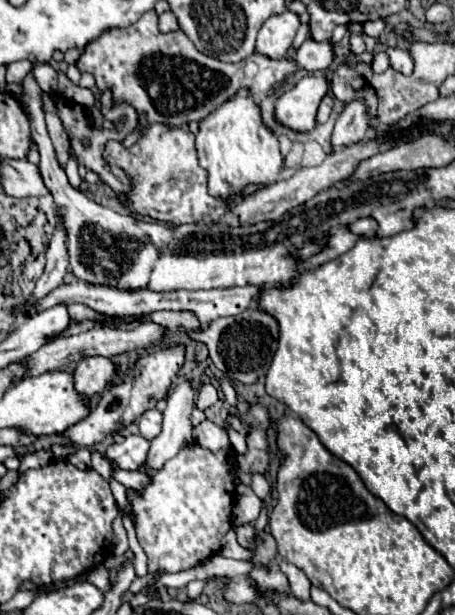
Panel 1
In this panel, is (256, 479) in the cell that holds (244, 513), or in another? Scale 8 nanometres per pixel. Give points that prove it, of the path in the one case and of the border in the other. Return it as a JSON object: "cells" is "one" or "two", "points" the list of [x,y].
{"cells":"two","points":[[250,485],[251,488],[255,491],[255,494],[264,503]]}

